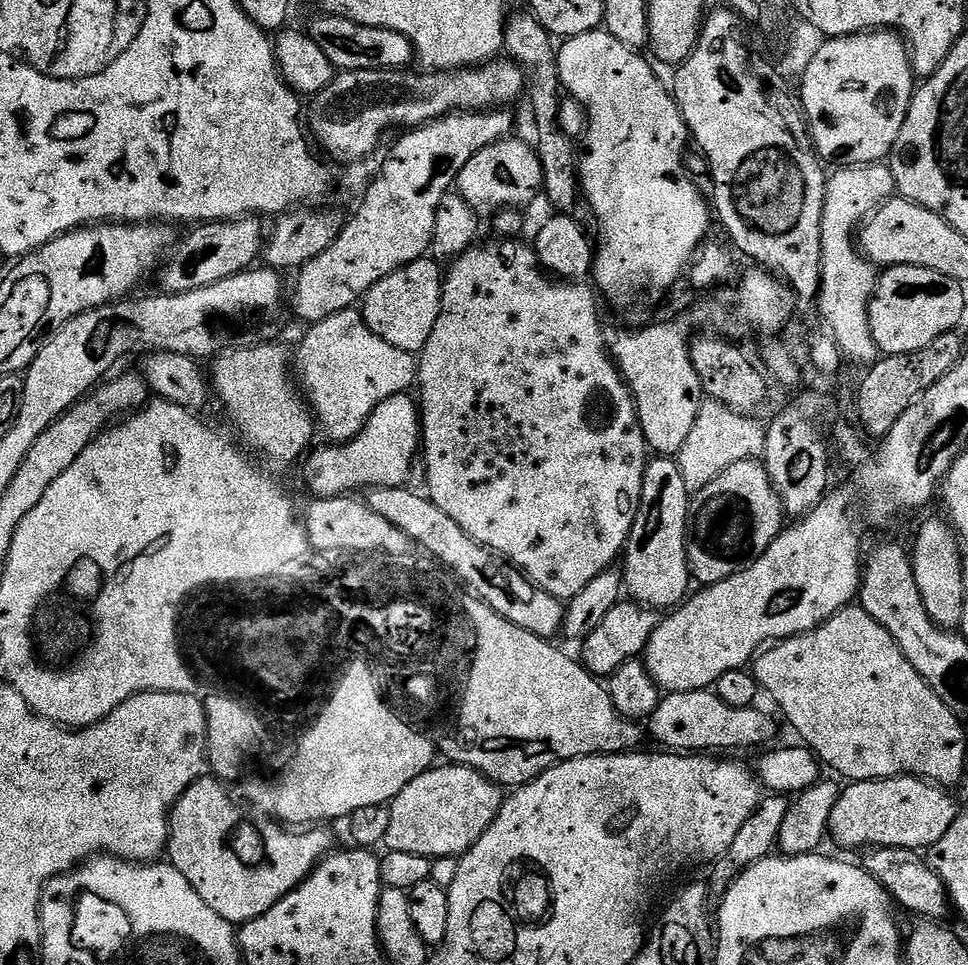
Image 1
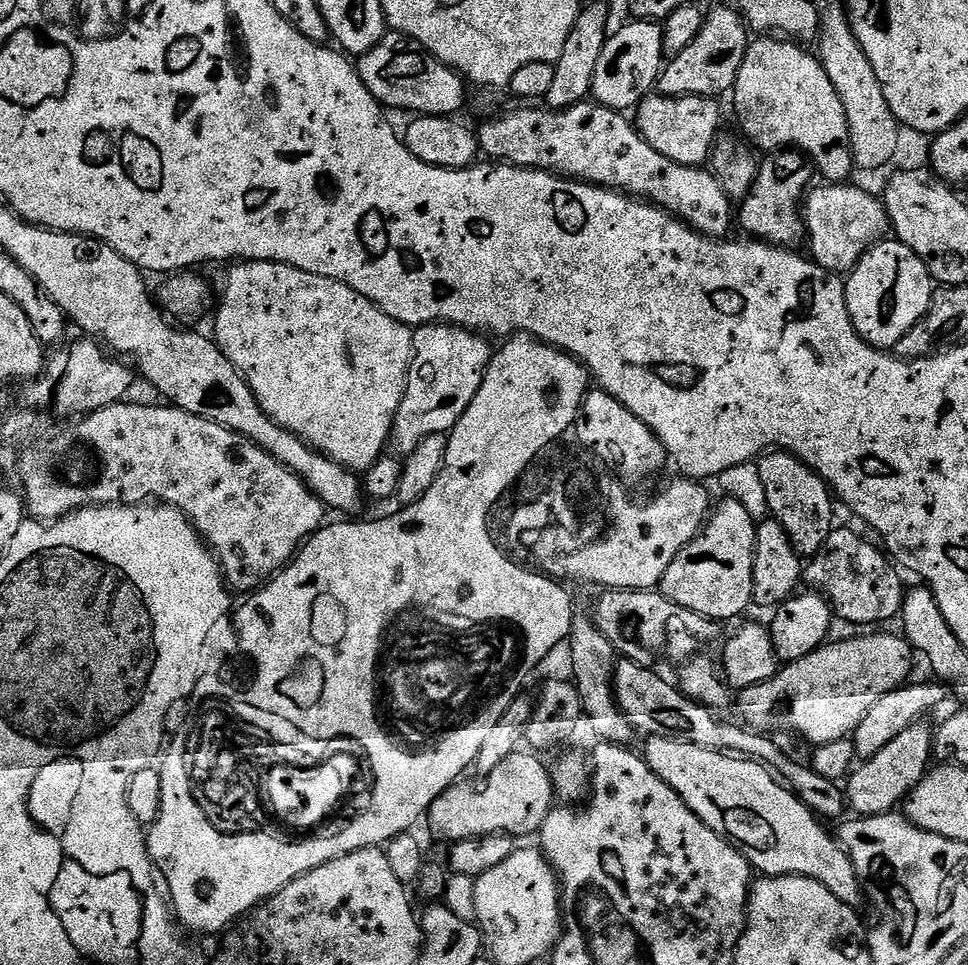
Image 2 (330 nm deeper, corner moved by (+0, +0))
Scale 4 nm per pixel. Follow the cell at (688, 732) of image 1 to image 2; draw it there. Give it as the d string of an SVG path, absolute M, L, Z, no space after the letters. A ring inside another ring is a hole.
M872 630L869 636L856 636L853 640L840 640L837 644L833 642L826 642L818 650L814 650L810 654L806 654L806 658L798 658L794 662L784 664L783 667L777 671L775 676L771 676L766 682L762 682L758 686L750 686L743 689L739 693L740 696L740 708L744 711L743 719L746 721L747 727L753 730L759 730L765 734L777 734L776 732L793 732L796 736L801 736L804 740L809 740L809 745L815 746L818 744L825 744L826 742L838 742L839 740L847 740L851 737L852 733L856 731L858 722L862 722L862 718L866 718L866 714L874 706L874 702L878 702L878 698L882 698L890 690L895 688L903 688L908 676L912 672L912 659L914 659L914 653L908 641L904 639L903 635L896 634L891 636L888 632L880 632L884 630Z

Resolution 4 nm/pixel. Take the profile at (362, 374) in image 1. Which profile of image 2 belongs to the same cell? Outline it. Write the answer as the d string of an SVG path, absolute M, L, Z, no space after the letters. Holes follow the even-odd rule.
M269 260L236 262L229 268L232 269L229 270L228 281L224 284L224 297L221 300L219 297L218 307L214 312L214 317L216 316L214 339L217 346L224 351L228 361L243 374L254 398L258 398L258 406L271 420L278 422L278 426L298 434L317 452L321 452L323 456L329 456L343 468L348 468L357 474L367 473L368 469L385 455L386 445L392 434L392 423L398 414L398 406L402 406L402 398L406 394L406 382L412 361L413 329L409 325L390 318L390 314L386 314L377 304L370 302L362 294L358 294L358 290L334 278L322 278L318 274L298 270L289 264L275 264Z

